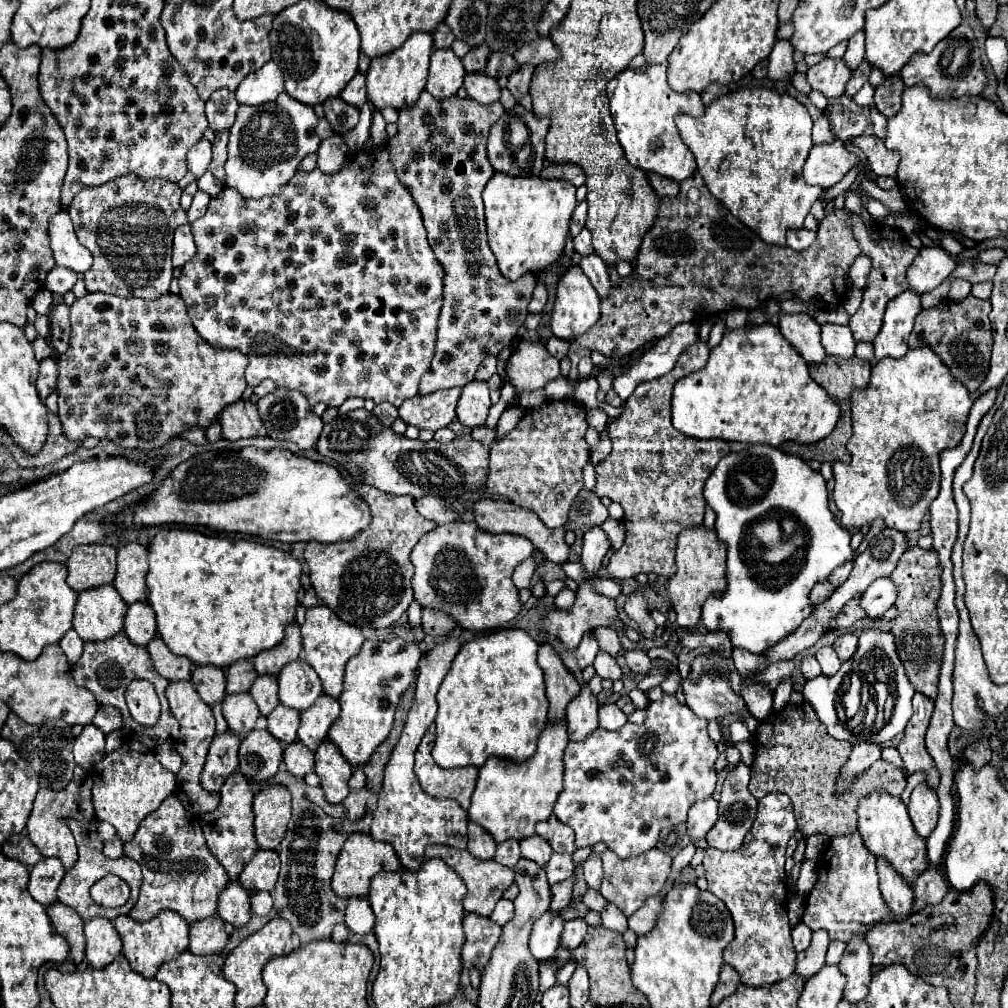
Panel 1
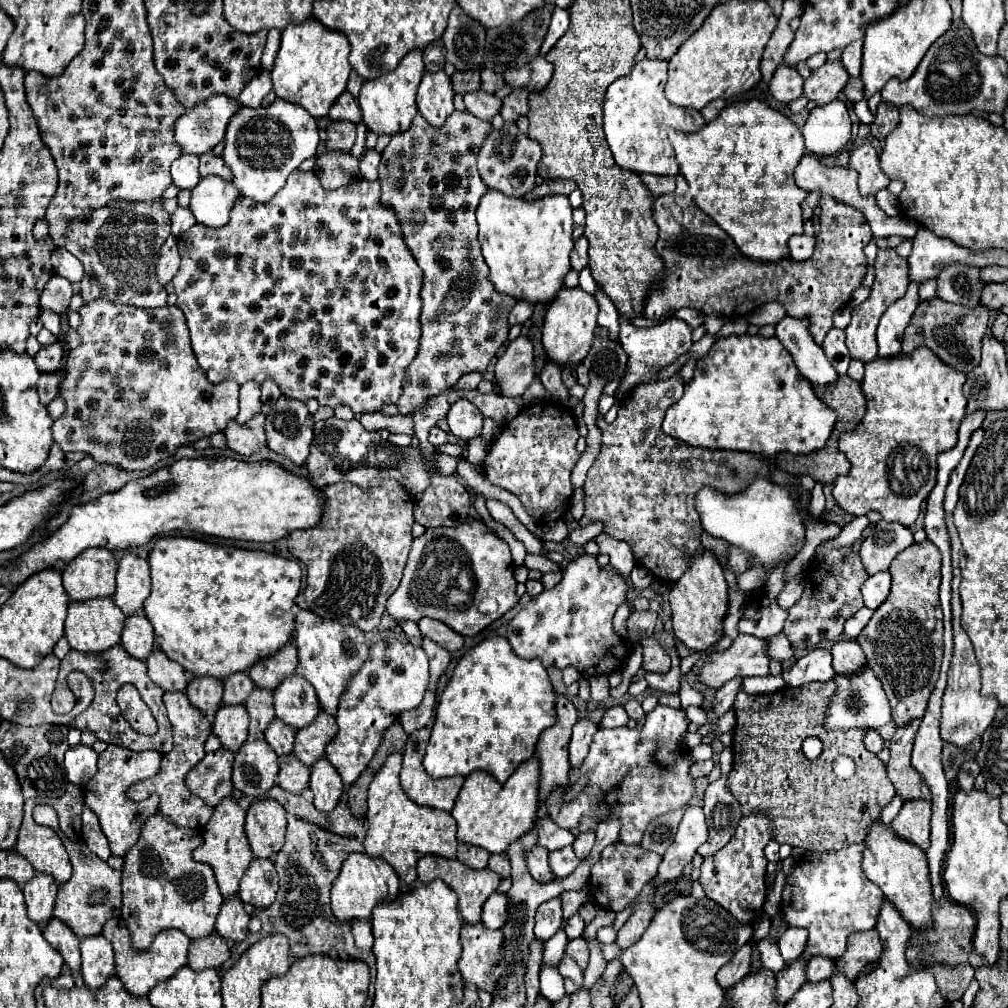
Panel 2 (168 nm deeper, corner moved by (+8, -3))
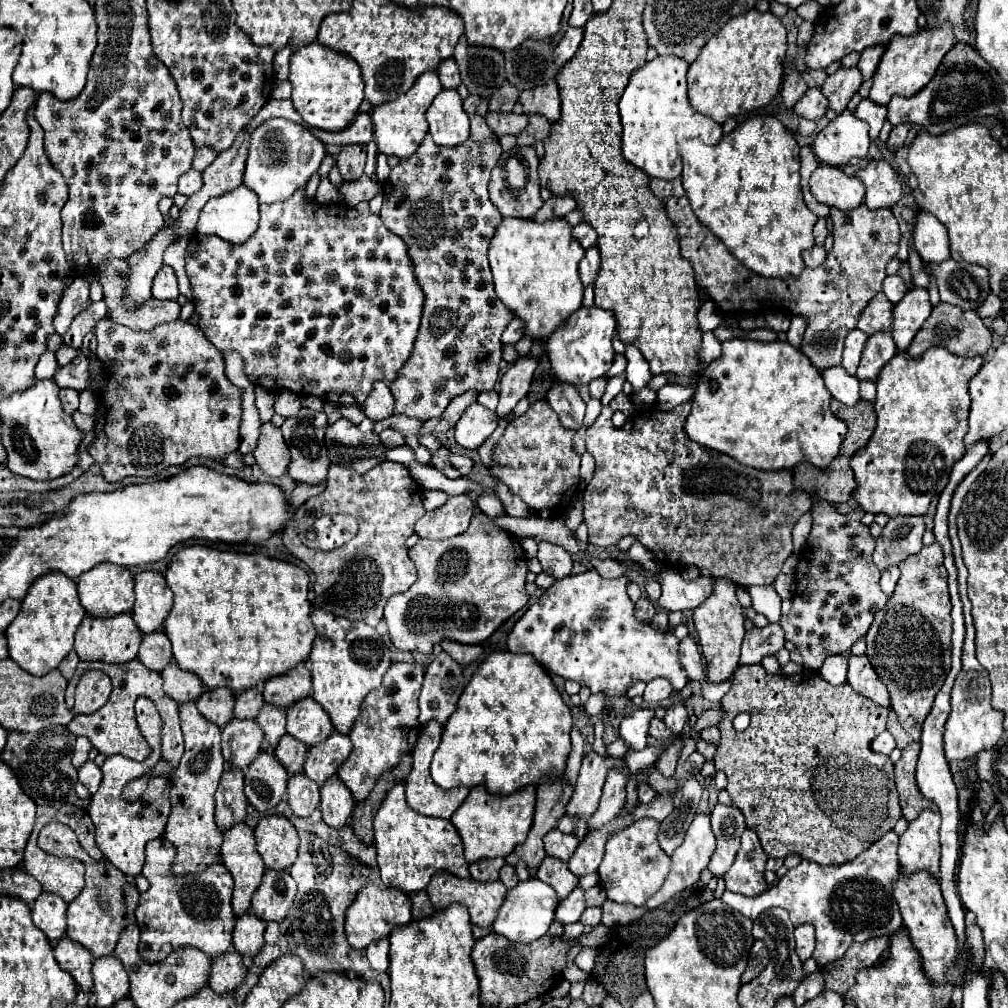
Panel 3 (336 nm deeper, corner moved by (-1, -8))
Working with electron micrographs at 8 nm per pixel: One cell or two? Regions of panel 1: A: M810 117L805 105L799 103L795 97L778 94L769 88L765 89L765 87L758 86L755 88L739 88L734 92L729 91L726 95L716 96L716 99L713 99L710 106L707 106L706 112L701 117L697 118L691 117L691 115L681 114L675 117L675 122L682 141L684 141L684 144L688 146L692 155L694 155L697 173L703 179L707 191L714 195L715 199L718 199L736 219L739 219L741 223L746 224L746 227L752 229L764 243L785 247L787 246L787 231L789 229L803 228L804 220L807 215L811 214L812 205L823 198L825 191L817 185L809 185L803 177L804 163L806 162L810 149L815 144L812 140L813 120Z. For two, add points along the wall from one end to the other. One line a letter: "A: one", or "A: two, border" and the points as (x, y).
A: one

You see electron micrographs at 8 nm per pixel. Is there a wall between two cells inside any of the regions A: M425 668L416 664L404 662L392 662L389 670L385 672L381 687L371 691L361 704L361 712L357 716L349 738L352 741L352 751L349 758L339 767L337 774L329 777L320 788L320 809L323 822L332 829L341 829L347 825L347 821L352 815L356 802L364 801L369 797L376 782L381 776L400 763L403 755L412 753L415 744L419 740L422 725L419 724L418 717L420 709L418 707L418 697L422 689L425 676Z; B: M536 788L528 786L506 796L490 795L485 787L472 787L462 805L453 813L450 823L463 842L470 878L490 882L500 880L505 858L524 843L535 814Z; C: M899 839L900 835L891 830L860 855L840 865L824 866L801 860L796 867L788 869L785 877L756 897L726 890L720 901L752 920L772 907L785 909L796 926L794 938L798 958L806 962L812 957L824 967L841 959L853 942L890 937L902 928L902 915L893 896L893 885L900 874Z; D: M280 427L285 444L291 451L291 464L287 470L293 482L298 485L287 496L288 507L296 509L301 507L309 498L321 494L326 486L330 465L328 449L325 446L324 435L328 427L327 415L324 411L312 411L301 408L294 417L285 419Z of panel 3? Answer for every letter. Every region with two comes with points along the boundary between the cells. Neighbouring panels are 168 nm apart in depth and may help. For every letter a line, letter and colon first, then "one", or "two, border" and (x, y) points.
A: two, border (337, 774), (336, 776), (356, 801)
B: two, border (504, 858), (501, 856), (481, 858), (469, 864)
C: two, border (796, 926), (807, 923), (815, 931), (815, 945), (811, 953), (812, 956)
D: two, border (297, 483), (311, 485), (325, 484)

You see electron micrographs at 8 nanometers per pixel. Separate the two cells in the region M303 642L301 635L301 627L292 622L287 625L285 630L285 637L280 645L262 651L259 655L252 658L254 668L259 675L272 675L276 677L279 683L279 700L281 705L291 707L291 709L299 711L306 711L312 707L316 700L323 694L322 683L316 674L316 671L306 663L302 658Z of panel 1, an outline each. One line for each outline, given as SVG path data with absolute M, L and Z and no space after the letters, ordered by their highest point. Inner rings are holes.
M292 622L287 625L285 637L280 645L262 651L259 655L252 658L254 668L259 675L272 675L278 677L283 667L287 666L291 661L296 661L302 657L303 642L301 635L301 627Z
M302 657L283 667L277 681L280 704L300 713L312 707L323 694L320 678Z

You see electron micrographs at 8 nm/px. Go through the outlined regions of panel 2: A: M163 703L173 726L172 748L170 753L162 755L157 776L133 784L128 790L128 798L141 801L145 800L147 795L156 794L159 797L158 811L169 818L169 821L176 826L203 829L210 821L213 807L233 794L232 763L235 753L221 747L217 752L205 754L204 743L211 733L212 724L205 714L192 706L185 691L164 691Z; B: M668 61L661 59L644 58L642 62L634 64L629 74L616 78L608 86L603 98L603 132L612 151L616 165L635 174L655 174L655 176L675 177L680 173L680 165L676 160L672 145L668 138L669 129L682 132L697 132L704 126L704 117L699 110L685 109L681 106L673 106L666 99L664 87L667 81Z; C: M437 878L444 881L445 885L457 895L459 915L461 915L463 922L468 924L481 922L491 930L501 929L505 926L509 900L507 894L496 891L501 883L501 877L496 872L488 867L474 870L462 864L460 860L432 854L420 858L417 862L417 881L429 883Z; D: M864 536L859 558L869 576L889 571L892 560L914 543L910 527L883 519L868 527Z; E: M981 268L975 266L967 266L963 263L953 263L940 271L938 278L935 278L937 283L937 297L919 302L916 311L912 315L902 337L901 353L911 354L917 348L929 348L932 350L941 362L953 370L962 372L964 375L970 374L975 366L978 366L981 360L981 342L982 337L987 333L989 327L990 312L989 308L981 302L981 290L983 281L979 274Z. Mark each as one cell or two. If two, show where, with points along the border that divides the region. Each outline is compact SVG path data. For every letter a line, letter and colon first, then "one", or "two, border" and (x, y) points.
A: two, border (205, 754), (186, 773), (185, 782), (187, 788), (192, 793), (212, 807)
B: one
C: two, border (496, 892), (494, 891), (483, 903), (480, 915), (481, 921)
D: one
E: two, border (936, 297), (970, 306), (980, 301)

